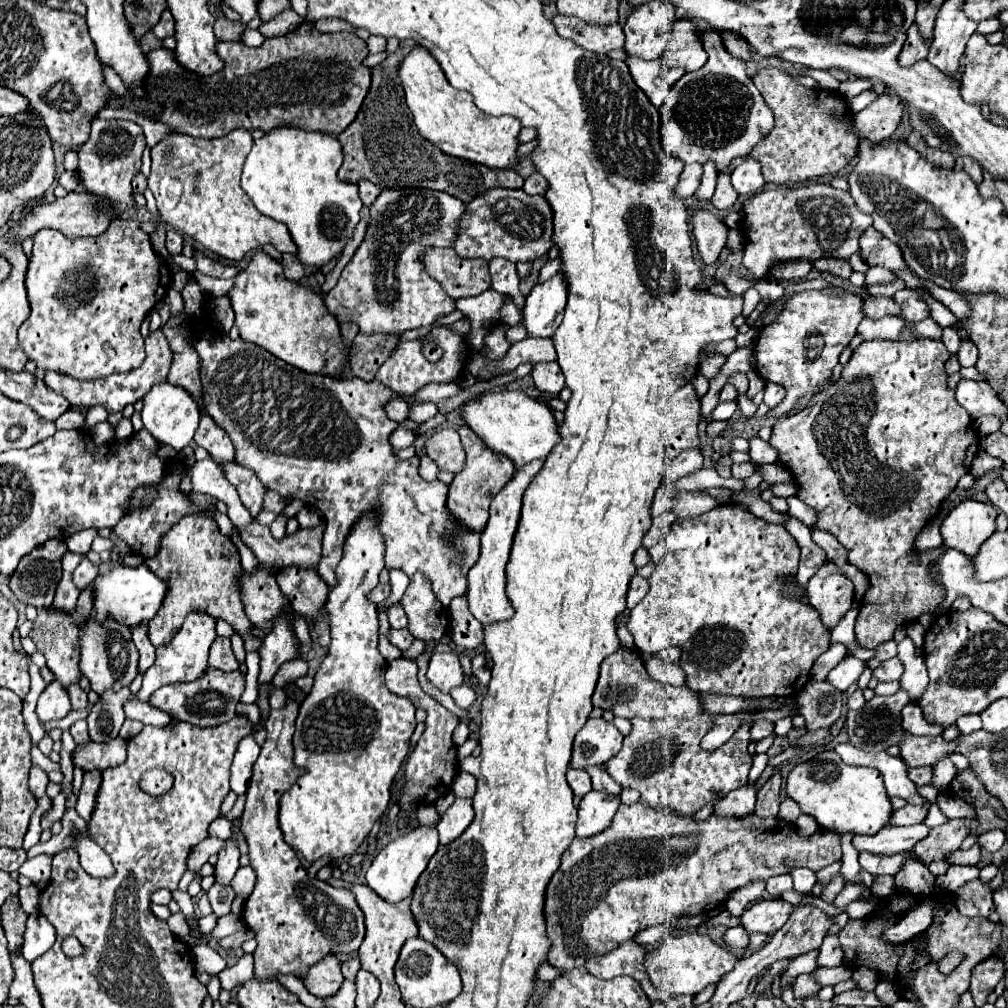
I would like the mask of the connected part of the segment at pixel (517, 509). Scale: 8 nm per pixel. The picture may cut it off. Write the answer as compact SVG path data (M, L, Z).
M533 460L525 468L517 470L513 480L491 500L491 510L489 510L491 516L489 516L489 522L481 536L481 556L479 556L477 564L469 570L469 590L467 590L469 610L483 626L513 618L513 604L509 604L509 598L505 592L505 588L507 588L505 566L511 556L513 536L517 532L517 524L519 524L519 516L521 516L521 496L523 496L525 488L529 486L529 482L533 480L533 476L541 470L541 466L543 466L541 460Z

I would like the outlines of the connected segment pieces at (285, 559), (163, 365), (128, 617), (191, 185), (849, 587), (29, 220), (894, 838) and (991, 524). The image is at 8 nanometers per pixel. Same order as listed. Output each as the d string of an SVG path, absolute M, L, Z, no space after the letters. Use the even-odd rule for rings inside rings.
M259 522L251 524L249 528L239 528L241 540L253 550L257 560L263 566L277 566L277 568L287 568L287 566L299 566L299 568L317 568L321 562L321 538L325 532L325 526L315 526L315 528L299 528L295 534L289 534L281 540L275 540L269 532L267 526L261 526Z
M155 330L149 334L149 338L145 338L145 362L137 368L137 370L131 370L127 374L111 374L111 376L105 376L105 378L97 378L97 380L89 380L89 382L83 382L83 380L75 380L75 378L69 378L69 376L63 376L63 374L57 374L57 372L47 372L45 376L45 384L55 390L57 394L65 396L73 406L85 406L85 408L91 408L91 406L97 406L101 404L103 408L107 408L107 412L119 412L123 410L127 404L135 404L139 398L143 398L151 386L155 384L161 384L167 380L167 374L171 362L173 362L173 356L171 356L171 350L169 350L169 344L165 340L165 334L161 330Z
M139 564L135 568L121 566L111 572L99 574L93 586L95 586L95 612L97 612L95 618L103 622L111 614L117 622L127 626L137 626L141 622L147 624L159 612L169 590L169 582L153 574L153 570L149 570L147 564Z
M233 130L225 138L193 138L185 134L169 134L159 144L151 148L151 176L149 176L149 190L153 192L157 200L157 208L161 218L179 234L191 236L197 240L203 248L229 258L229 260L241 260L249 250L259 248L263 244L273 244L279 252L291 252L295 254L295 244L287 232L287 228L281 222L275 222L273 218L267 218L265 214L257 212L257 208L251 204L243 188L239 186L239 176L245 164L247 154L251 152L253 136L249 130Z
M825 562L807 584L807 600L819 610L825 628L833 630L853 606L853 584L835 564Z
M69 192L65 198L57 198L55 202L51 204L41 204L37 206L35 210L31 210L21 222L17 222L15 226L9 228L9 234L13 236L13 240L17 244L23 244L25 238L33 238L41 228L53 228L53 230L59 230L63 236L67 238L83 238L83 236L97 236L101 234L109 222L113 220L113 214L111 212L95 212L93 210L95 206L95 198L91 194L85 194L85 192Z
M915 824L915 826L905 826L905 828L895 828L895 826L885 826L881 832L873 836L855 836L853 846L857 846L857 852L873 852L879 856L893 856L899 852L913 850L917 840L925 838L929 828L925 824Z
M973 498L963 500L941 524L943 544L965 552L965 556L973 556L995 532L995 518L997 510L991 504L983 504Z

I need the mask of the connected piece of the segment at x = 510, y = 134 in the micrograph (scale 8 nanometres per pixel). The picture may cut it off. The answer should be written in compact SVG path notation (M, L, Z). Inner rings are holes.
M413 48L401 64L399 64L399 80L405 90L407 106L413 114L415 126L421 134L421 138L429 140L433 146L437 146L441 152L457 158L465 158L471 162L485 164L489 168L507 168L513 166L517 156L515 148L517 134L521 130L521 124L513 116L489 116L481 112L473 104L473 96L469 92L455 90L445 74L441 72L441 66L431 56L427 48Z

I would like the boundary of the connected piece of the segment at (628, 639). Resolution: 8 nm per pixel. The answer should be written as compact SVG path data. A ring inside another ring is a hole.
M629 610L624 611L624 615L622 615L619 619L619 625L617 626L617 635L622 645L628 648L635 648L634 639L631 633L627 630L626 624L629 617Z

